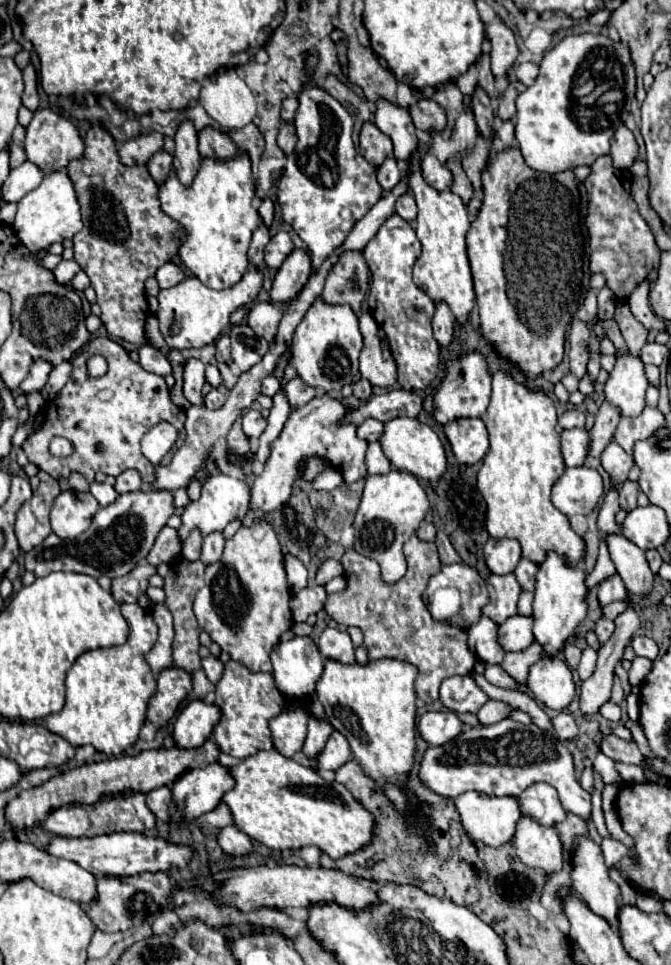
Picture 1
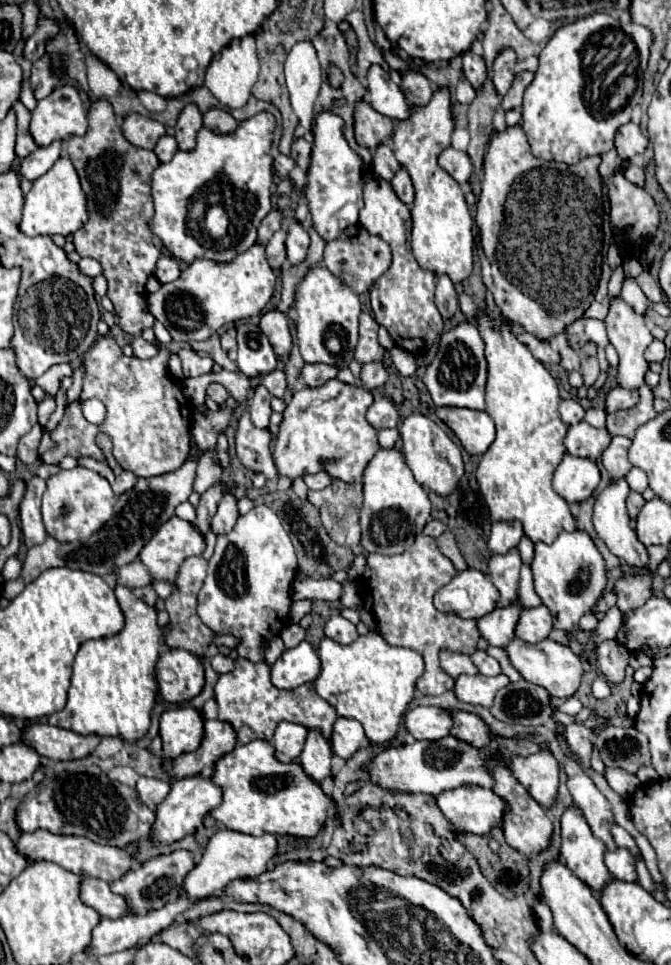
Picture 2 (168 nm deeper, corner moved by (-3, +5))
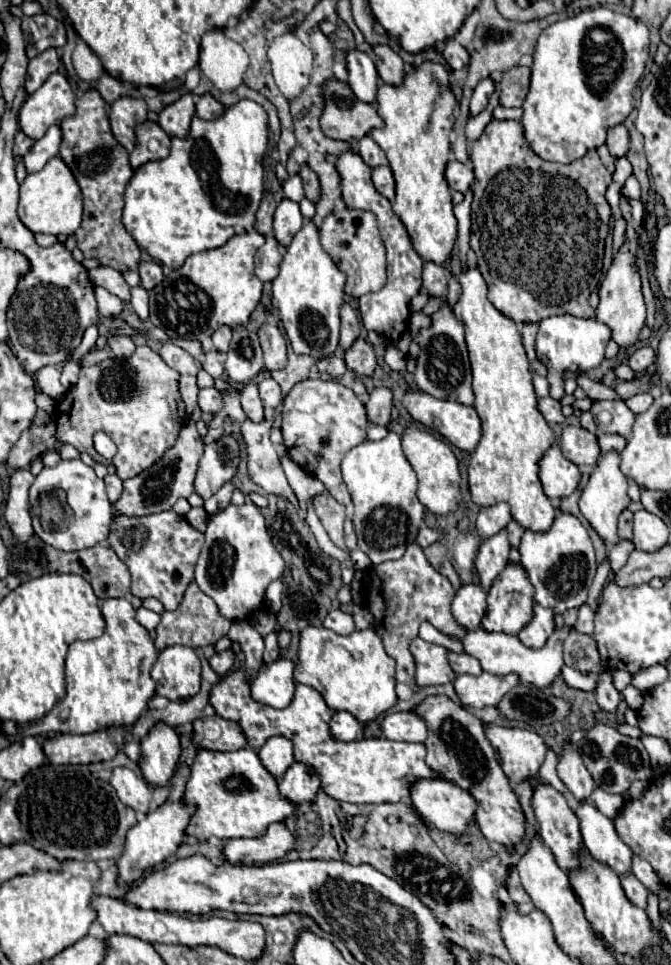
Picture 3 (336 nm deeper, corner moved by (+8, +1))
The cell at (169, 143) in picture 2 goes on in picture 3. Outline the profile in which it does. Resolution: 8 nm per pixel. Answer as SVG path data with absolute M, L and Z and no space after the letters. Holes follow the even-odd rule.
M143 122L143 126L137 126L137 144L131 152L131 166L139 168L145 162L151 160L163 160L167 158L171 150L171 138L159 128L155 122Z

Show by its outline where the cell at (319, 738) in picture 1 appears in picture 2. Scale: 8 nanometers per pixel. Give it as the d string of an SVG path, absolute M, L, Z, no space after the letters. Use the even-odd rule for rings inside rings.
M318 730L308 732L306 746L300 754L300 764L304 772L310 778L314 778L314 782L322 784L324 778L332 776L330 760L332 760L332 750L330 750L330 744L324 740L324 736Z

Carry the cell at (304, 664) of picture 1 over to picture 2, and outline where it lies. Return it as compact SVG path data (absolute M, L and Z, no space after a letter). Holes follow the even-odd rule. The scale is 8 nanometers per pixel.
M300 642L296 648L284 650L284 654L272 664L270 680L280 690L294 690L306 682L316 680L320 674L320 662L310 642Z

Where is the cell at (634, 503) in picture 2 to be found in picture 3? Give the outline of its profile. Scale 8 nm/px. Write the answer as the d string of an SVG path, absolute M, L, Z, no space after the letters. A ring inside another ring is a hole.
M623 510L619 516L619 538L631 538L631 526L633 526L633 514L629 510Z

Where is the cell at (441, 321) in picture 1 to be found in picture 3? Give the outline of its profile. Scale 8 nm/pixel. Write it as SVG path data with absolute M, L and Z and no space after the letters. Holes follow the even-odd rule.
M425 262L423 266L423 288L429 296L437 296L441 292L447 292L447 278L449 272L445 266L437 266L433 262Z

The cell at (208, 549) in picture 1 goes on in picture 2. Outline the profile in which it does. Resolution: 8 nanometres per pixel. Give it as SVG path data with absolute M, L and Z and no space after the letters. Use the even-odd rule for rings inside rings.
M226 492L224 498L220 500L218 504L218 512L216 516L212 518L212 524L210 528L216 532L216 534L224 534L224 532L230 532L234 528L234 522L238 520L238 500L232 492Z

